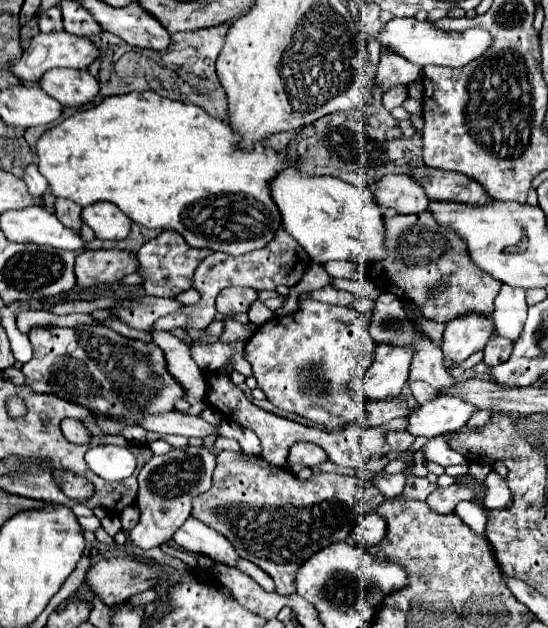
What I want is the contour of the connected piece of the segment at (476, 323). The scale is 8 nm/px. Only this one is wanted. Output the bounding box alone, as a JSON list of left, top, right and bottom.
[442,315,492,363]

